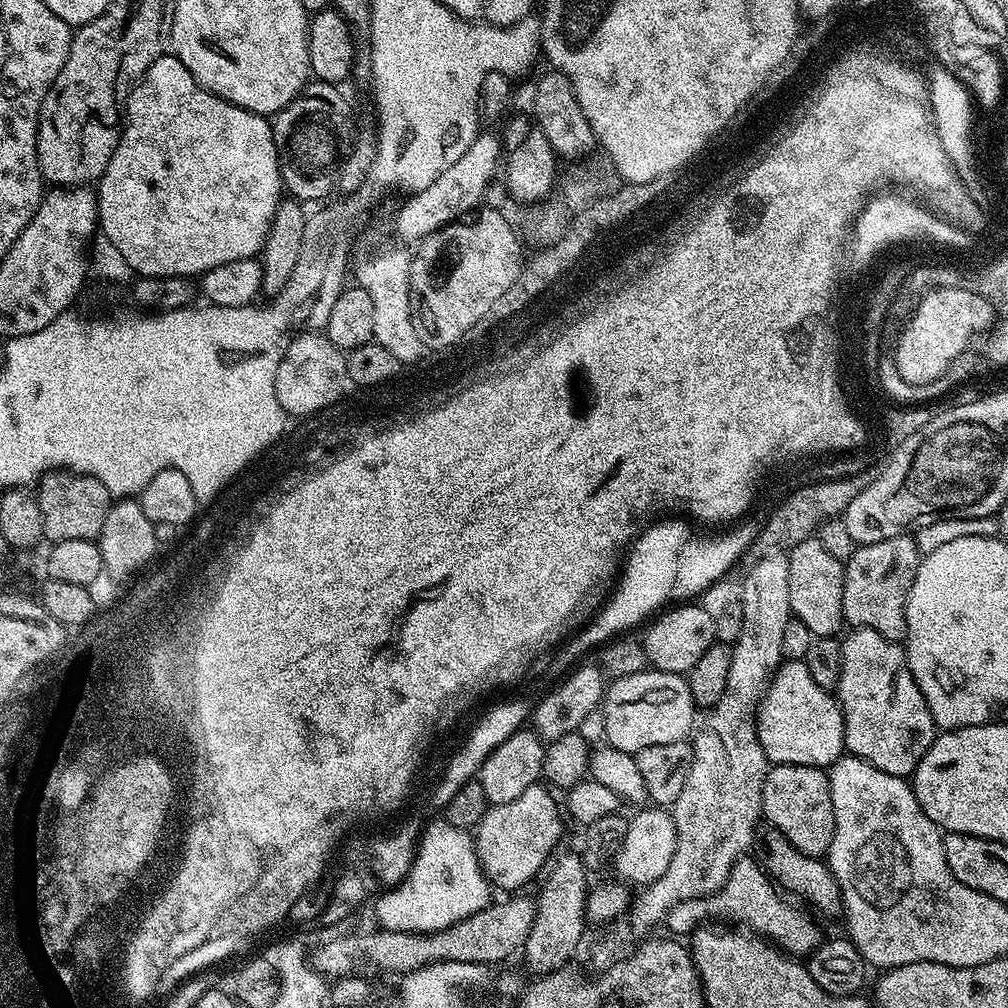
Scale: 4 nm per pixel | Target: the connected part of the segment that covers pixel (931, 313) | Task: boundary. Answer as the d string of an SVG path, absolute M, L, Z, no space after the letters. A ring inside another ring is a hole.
M937 286L934 294L924 301L912 327L904 339L894 345L894 359L898 374L906 382L927 386L939 381L949 366L968 351L968 343L975 336L989 331L997 323L998 308L987 295L971 292L968 289L951 286Z

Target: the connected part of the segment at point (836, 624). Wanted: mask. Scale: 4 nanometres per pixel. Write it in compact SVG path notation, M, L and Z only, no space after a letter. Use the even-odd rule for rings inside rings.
M809 538L792 545L787 553L790 570L790 606L795 619L810 630L813 637L832 638L845 623L842 610L844 564L822 546L818 538Z

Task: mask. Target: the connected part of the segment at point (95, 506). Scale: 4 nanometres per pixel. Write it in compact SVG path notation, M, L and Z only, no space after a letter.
M49 474L39 483L39 488L36 497L42 510L44 535L49 541L93 541L103 533L112 495L97 479L79 474Z

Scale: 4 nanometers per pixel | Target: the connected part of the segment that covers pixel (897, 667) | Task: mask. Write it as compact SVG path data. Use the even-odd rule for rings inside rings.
M852 628L845 640L839 641L840 666L836 673L834 695L844 713L844 746L851 755L862 758L891 776L911 777L916 764L936 740L938 729L932 720L924 695L916 679L906 672L906 652L895 640L882 638L869 628Z

